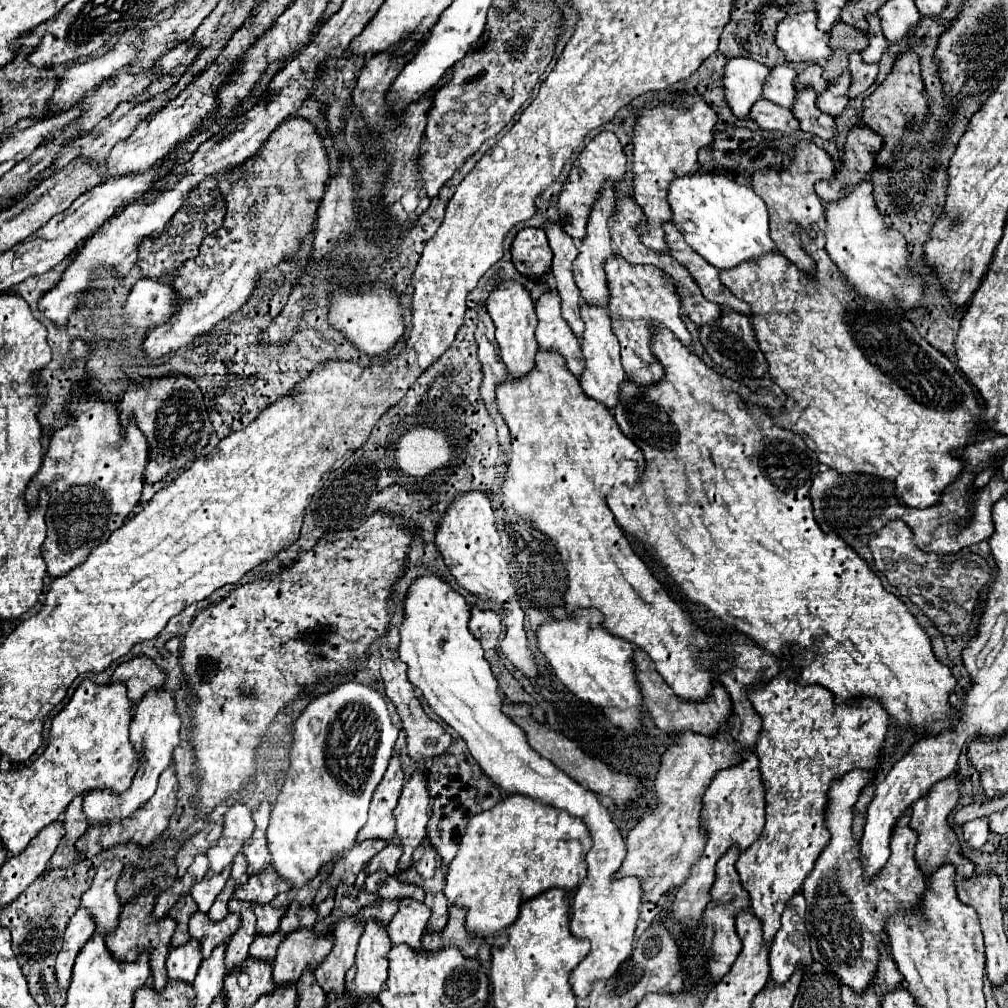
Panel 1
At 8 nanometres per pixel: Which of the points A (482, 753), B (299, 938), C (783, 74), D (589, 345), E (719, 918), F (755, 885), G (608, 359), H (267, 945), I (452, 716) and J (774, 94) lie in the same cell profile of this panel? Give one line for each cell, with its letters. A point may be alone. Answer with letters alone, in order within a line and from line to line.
A I
B
C J
D G
E
F
H

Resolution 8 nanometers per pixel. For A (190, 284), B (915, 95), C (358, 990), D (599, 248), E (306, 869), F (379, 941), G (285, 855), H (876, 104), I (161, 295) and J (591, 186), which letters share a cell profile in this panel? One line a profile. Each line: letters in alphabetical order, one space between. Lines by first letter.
A
B H
C F
D
E G
I
J

